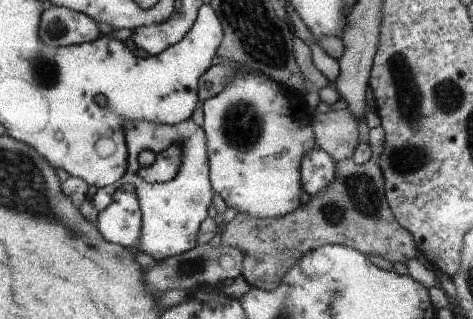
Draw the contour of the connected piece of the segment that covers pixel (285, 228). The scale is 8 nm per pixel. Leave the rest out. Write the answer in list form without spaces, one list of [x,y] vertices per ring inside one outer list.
[[[352,157],[335,162],[334,181],[327,185],[317,196],[311,196],[307,205],[279,218],[257,218],[239,212],[227,224],[222,243],[238,248],[244,256],[242,261],[243,279],[251,286],[264,291],[277,288],[282,278],[311,251],[327,245],[346,246],[366,255],[378,255],[392,263],[405,263],[409,258],[419,258],[420,254],[412,236],[395,220],[384,193],[384,178],[377,157],[363,165],[357,165]]]

